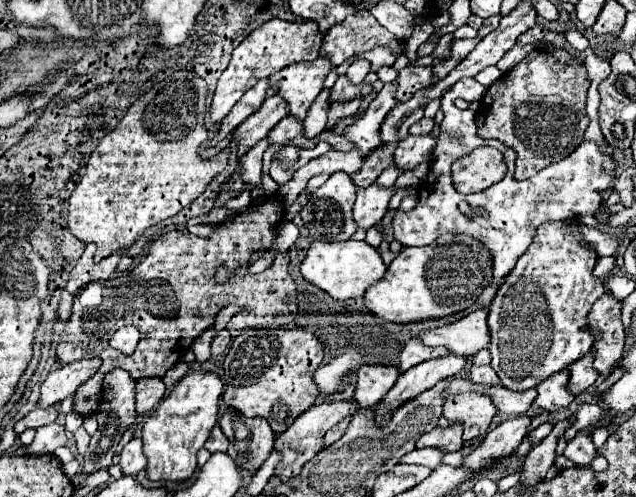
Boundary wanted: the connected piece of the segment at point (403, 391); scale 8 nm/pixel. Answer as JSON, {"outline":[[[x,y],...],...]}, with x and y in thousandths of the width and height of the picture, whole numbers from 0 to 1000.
{"outline":[[[693,716],[684,724],[671,724],[665,732],[656,732],[653,740],[643,740],[640,748],[634,748],[627,757],[627,765],[621,769],[621,777],[608,789],[608,797],[599,805],[596,825],[593,825],[593,841],[596,849],[608,841],[612,821],[624,821],[634,809],[653,801],[656,793],[675,785],[678,777],[684,777],[690,765],[709,761],[715,753],[722,753],[731,736],[734,720],[731,716]]]}

